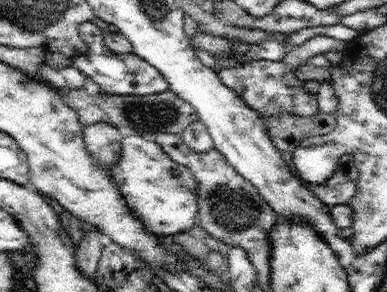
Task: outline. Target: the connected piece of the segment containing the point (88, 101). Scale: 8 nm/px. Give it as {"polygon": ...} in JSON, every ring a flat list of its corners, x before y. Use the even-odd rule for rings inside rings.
{"polygon":[[84,88,67,90,62,96,79,116,79,122,83,125,97,122,109,122,113,126,125,125,136,129,138,133,161,131,165,133,181,132,187,128,191,122,198,119,196,111,190,103,181,99,174,91,165,90,161,93,151,93,147,95,127,94,124,96,106,94,101,91,99,94,89,95]]}

